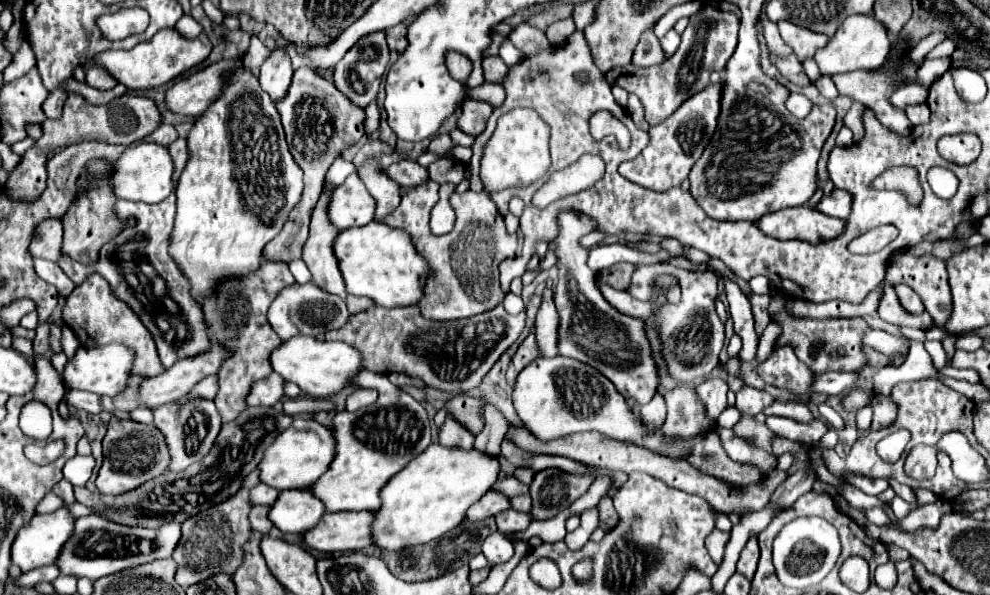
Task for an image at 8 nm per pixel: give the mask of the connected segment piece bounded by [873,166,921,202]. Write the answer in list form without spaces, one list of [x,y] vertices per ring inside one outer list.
[[[909,166],[887,170],[883,176],[879,176],[873,182],[873,186],[887,188],[887,190],[903,190],[907,194],[907,198],[911,198],[911,202],[919,202],[919,198],[921,198],[919,180],[915,176],[915,170],[911,170]]]

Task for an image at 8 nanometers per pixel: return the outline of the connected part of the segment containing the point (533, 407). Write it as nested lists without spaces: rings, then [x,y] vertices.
[[[537,358],[529,366],[525,366],[517,376],[513,404],[525,428],[545,442],[575,432],[595,430],[607,438],[631,440],[639,446],[647,446],[671,458],[683,458],[683,454],[687,452],[687,446],[675,446],[675,450],[667,450],[667,446],[661,446],[665,438],[661,430],[659,434],[647,434],[647,438],[643,438],[643,430],[639,430],[639,416],[627,408],[625,398],[615,390],[615,386],[611,386],[611,382],[607,382],[607,378],[603,378],[603,374],[599,374],[595,368],[573,358]]]

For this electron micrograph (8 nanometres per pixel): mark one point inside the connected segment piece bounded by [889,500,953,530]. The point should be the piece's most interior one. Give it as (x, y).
(928, 516)

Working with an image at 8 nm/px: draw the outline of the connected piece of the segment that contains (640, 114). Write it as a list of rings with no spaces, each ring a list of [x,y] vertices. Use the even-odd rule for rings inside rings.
[[[629,94],[627,110],[631,113],[631,117],[638,128],[648,132],[650,125],[645,120],[644,108],[640,100],[634,94]]]

